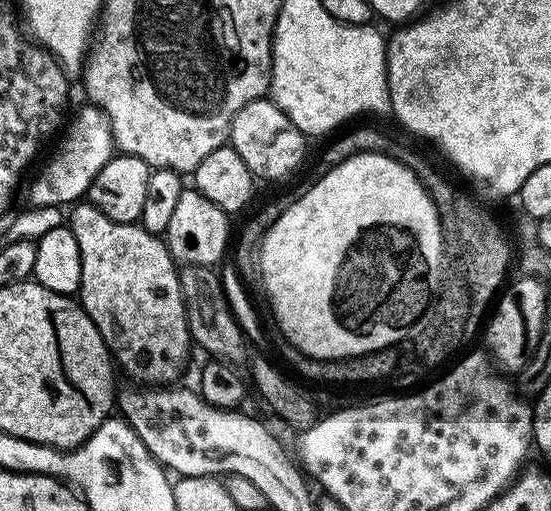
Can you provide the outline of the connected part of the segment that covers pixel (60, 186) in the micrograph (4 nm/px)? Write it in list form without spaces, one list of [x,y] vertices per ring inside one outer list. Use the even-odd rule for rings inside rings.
[[[85,106],[65,125],[61,133],[62,141],[54,152],[54,157],[42,168],[42,173],[30,184],[29,202],[34,208],[50,205],[70,206],[90,191],[90,183],[116,152],[114,132],[110,129],[110,120],[101,108]]]

